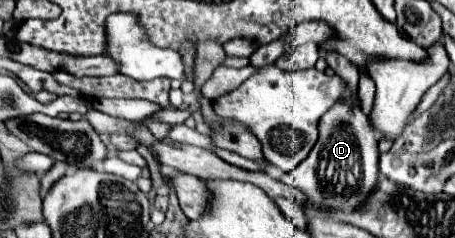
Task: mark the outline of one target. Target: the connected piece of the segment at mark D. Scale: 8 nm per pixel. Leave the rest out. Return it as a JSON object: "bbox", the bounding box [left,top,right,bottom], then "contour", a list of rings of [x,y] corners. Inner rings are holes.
{"bbox":[281,99,377,211],"contour":[[[345,99],[337,101],[321,119],[319,119],[319,139],[313,145],[311,153],[291,171],[281,177],[293,189],[301,189],[315,207],[331,207],[335,211],[353,211],[365,201],[373,185],[377,183],[377,133],[369,125],[369,119],[363,115],[361,107],[355,101]]]}

